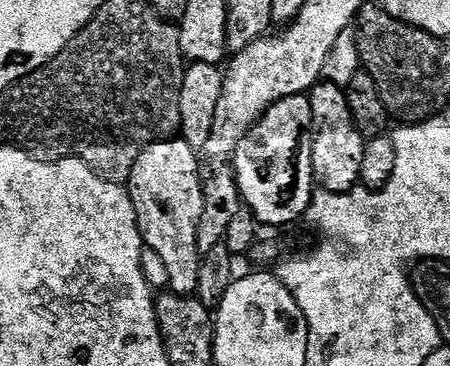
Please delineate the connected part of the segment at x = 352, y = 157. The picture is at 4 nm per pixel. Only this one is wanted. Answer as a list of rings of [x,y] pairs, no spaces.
[[[320,81],[309,92],[311,101],[311,168],[313,180],[322,190],[341,193],[352,191],[359,183],[361,153],[365,136],[353,125],[344,88]]]

